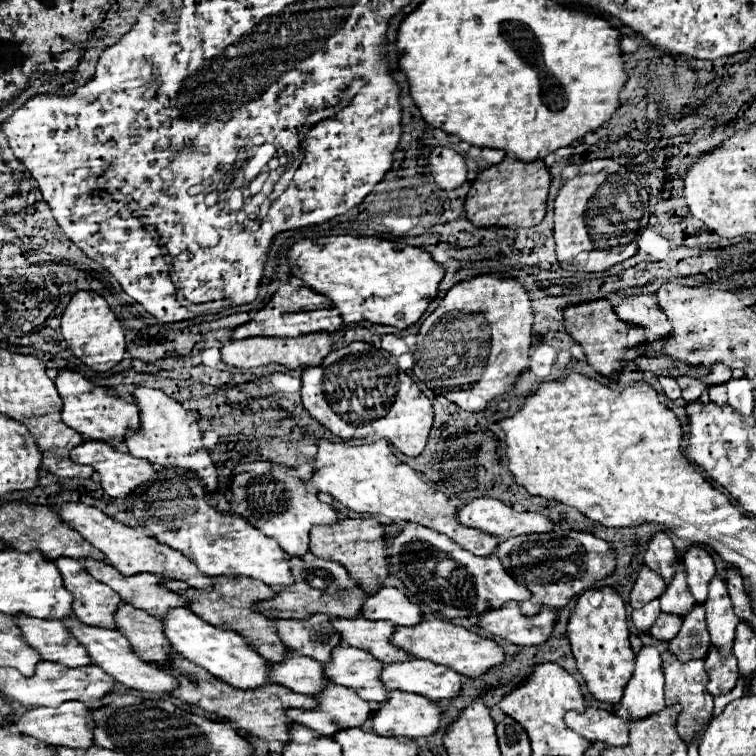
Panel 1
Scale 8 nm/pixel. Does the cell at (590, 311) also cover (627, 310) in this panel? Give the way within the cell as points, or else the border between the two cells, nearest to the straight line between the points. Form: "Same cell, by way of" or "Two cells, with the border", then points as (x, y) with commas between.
Two cells, with the border (613, 307), (613, 309), (616, 311), (616, 314), (622, 320), (624, 320), (624, 322), (629, 322), (630, 324), (646, 327), (650, 331), (649, 341)

